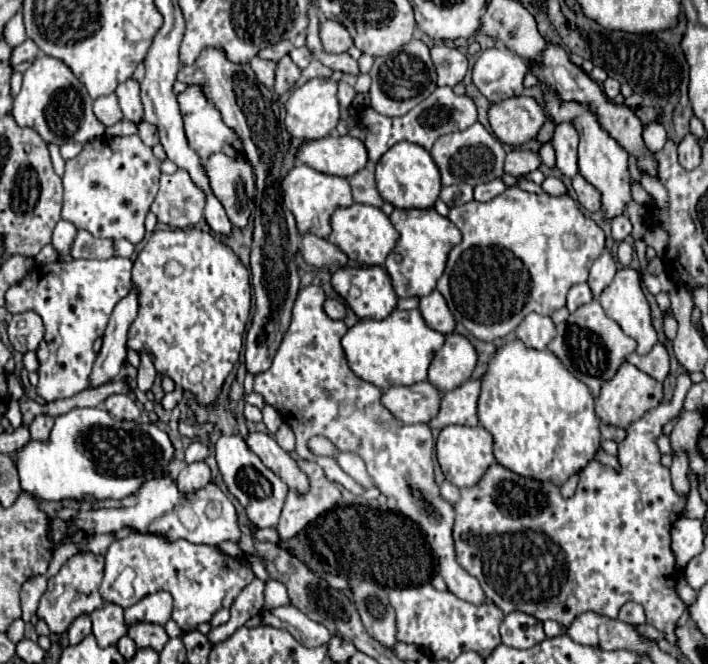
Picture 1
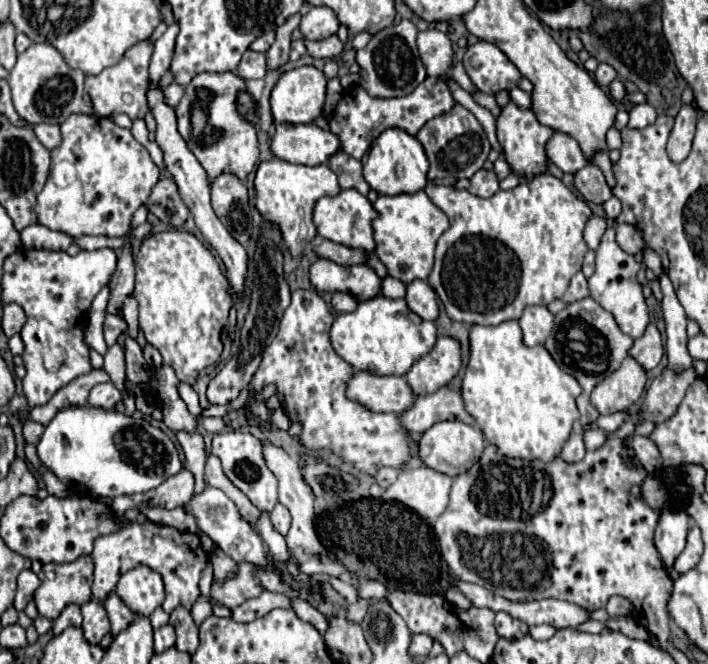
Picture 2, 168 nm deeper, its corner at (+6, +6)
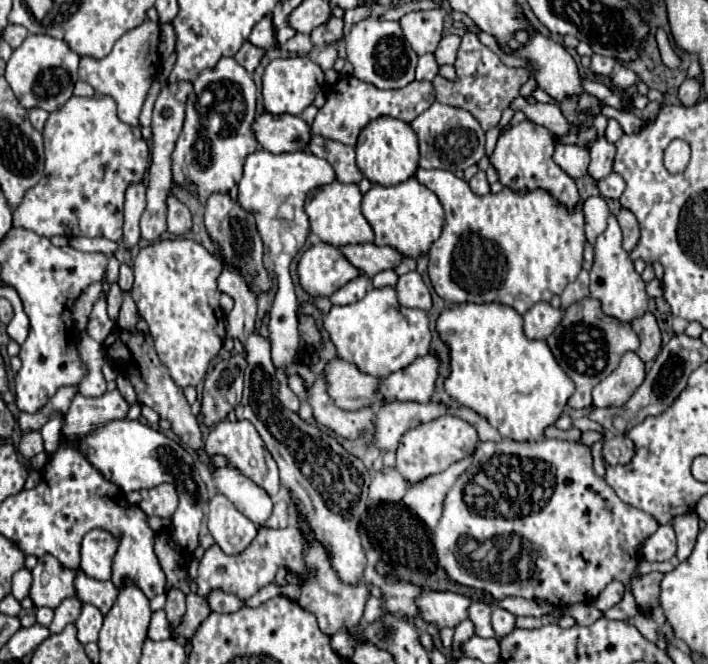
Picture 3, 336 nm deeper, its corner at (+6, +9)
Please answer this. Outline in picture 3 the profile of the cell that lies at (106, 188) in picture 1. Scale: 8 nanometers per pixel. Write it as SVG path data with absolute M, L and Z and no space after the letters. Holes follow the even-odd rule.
M70 97L64 109L50 115L42 135L46 147L44 177L38 185L28 189L20 207L14 211L14 227L22 227L44 237L106 237L110 241L120 241L124 193L130 185L144 181L150 167L148 143L144 139L136 139L132 127L118 119L116 103L110 97Z

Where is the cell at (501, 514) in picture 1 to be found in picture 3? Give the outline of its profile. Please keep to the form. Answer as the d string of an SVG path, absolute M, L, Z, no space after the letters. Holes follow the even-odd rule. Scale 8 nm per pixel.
M502 439L498 443L496 441L480 441L470 467L458 477L458 481L454 483L454 487L448 491L448 495L444 499L444 513L442 513L442 519L434 531L434 551L436 551L438 563L446 569L446 573L452 581L466 585L466 587L488 591L488 593L492 593L494 599L514 595L514 597L524 597L524 599L544 599L556 607L568 607L568 605L590 601L590 599L598 597L606 589L606 585L610 585L614 579L618 579L630 589L638 607L644 613L650 613L658 605L660 581L664 575L656 573L656 571L640 575L638 563L640 563L640 549L642 549L644 541L656 529L658 529L658 521L650 513L644 513L642 509L636 509L636 507L620 501L618 495L614 493L614 489L606 483L606 479L596 475L596 471L592 467L590 447L580 445L580 443L570 443L564 439L542 439L536 443L528 443L528 445L520 445L520 443L508 441L508 439Z

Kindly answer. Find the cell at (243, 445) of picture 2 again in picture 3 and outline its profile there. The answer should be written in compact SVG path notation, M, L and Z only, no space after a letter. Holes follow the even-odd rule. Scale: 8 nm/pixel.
M222 421L220 425L216 425L210 431L204 449L210 455L222 455L222 457L226 457L226 461L228 461L230 467L234 467L244 477L248 477L250 481L254 481L256 485L260 485L270 497L274 497L280 491L280 477L278 477L276 461L272 459L272 455L264 447L264 441L260 439L260 435L254 429L254 425L250 425L248 421L234 421L234 423L232 421Z

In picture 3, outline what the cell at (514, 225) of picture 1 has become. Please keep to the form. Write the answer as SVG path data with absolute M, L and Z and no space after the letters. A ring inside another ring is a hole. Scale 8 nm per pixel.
M418 169L418 181L436 193L446 213L444 231L428 253L432 287L446 303L500 303L524 315L534 303L550 301L554 295L560 295L564 287L578 277L586 243L582 201L578 201L574 209L568 209L546 189L516 193L504 187L500 193L476 195L464 179L458 179L452 171L444 169Z

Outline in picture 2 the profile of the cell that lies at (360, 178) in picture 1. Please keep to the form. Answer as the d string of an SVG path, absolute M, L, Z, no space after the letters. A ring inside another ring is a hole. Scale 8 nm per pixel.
M340 150L340 152L336 152L334 156L328 158L328 166L336 172L338 184L340 184L342 190L356 188L360 194L364 194L364 196L368 194L370 186L368 186L368 182L362 176L362 164L360 164L360 160L352 158L352 156L348 156L346 152Z

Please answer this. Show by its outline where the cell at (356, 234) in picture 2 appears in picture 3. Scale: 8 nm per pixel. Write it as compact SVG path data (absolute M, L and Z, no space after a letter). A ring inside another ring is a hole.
M334 181L332 185L320 187L308 201L306 201L306 213L310 217L310 231L316 233L324 243L342 247L348 243L372 243L374 231L370 223L362 215L362 193L358 185L346 185L340 181Z

